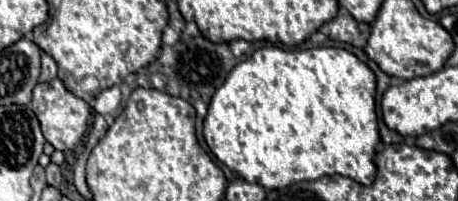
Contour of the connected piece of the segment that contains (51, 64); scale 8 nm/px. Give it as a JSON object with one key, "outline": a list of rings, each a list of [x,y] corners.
{"outline":[[[43,52],[41,54],[41,78],[39,78],[39,82],[47,82],[47,80],[51,80],[55,76],[57,76],[57,64],[49,54]]]}

